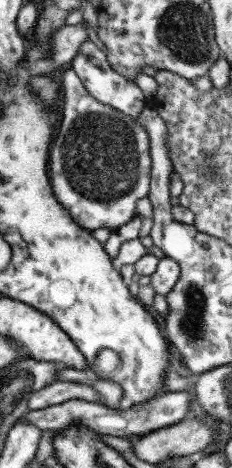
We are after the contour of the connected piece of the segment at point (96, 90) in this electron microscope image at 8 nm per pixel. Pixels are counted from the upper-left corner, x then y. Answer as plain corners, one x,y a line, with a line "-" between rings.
89,38
79,45
75,57
73,57
68,66
77,74
77,78
85,87
88,95
91,95
96,101
131,117
133,120
137,120
145,100
141,89
136,87
132,81
128,81
121,74
113,71
105,54

